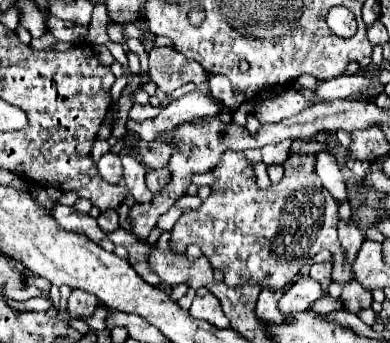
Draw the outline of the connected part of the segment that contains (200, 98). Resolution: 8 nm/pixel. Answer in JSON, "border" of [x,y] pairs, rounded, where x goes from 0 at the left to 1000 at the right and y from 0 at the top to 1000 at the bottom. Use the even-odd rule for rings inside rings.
{"border":[[[492,265],[441,300],[431,300],[395,347],[374,347],[364,359],[333,353],[323,364],[323,376],[349,394],[364,411],[395,411],[405,405],[405,394],[451,376],[456,364],[492,353],[503,341],[554,341],[564,324],[564,306],[528,271],[513,265]]]}

